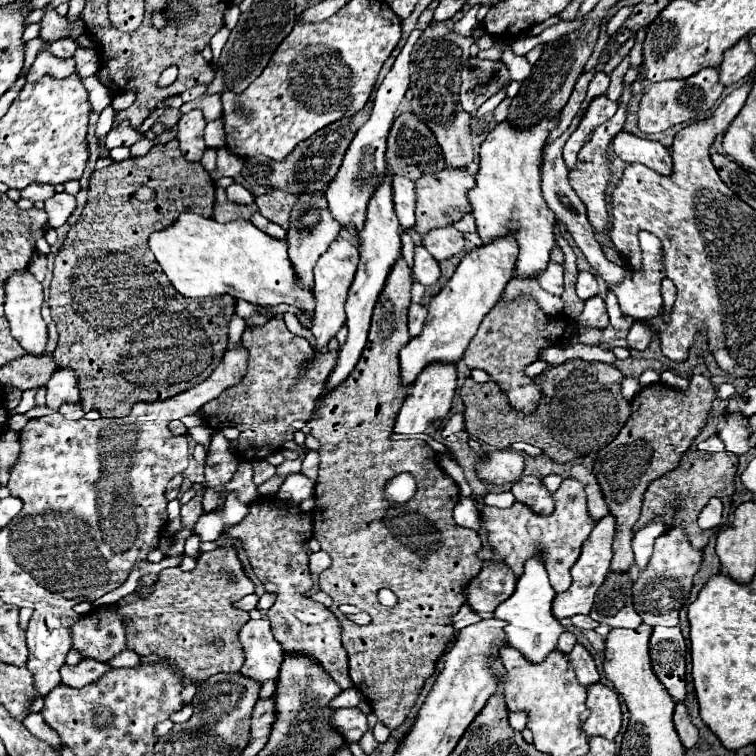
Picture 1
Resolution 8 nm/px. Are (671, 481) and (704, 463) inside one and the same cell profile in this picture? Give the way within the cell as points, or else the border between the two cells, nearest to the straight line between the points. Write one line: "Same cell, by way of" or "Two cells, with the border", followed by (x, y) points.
Same cell, by way of (678, 477)

